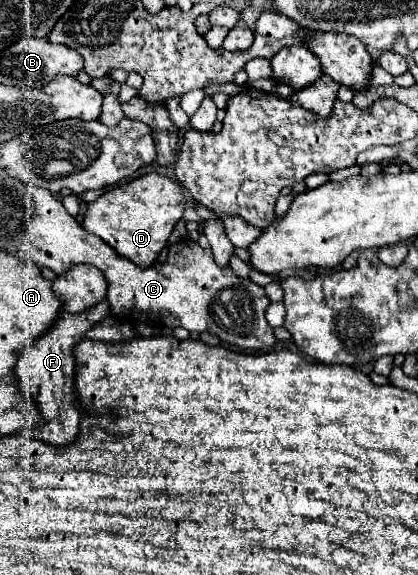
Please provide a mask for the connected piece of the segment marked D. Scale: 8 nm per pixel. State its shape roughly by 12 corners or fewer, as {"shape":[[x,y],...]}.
{"shape":[[158,173],[88,203],[82,227],[150,267],[182,219]]}

